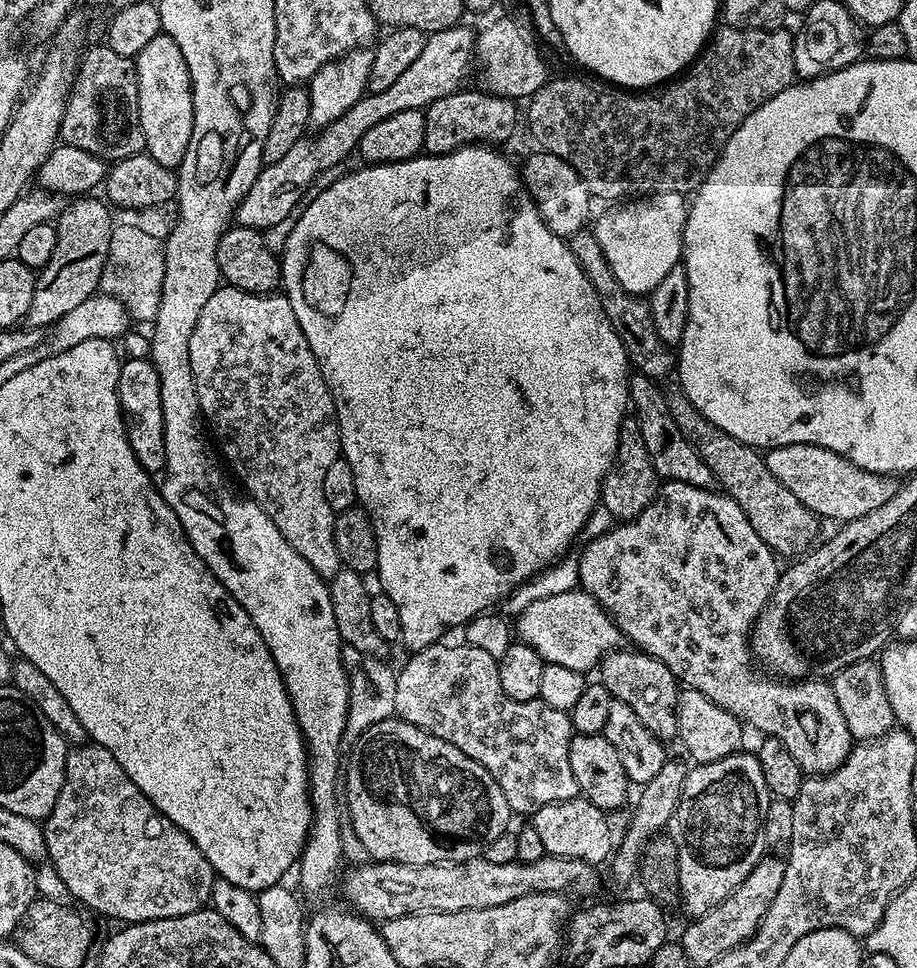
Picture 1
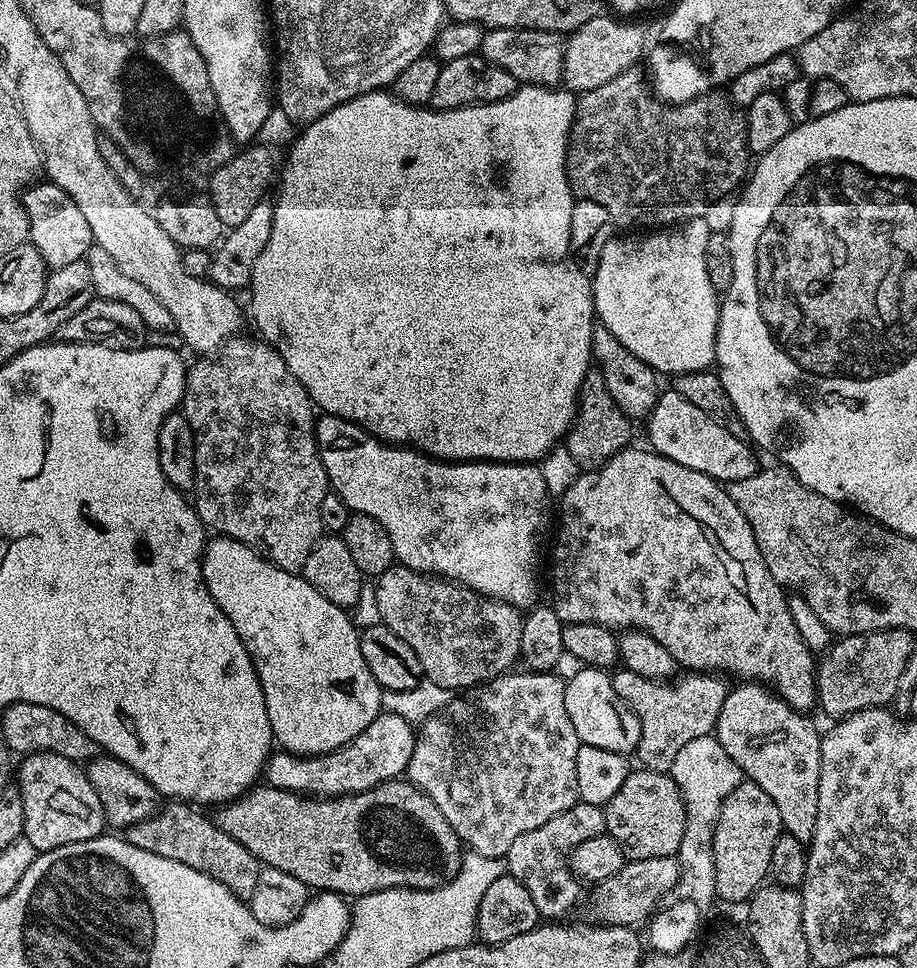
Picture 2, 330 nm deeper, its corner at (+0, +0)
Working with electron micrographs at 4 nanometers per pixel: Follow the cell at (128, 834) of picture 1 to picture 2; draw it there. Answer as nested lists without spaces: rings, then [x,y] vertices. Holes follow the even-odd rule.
[[[172,802],[161,807],[156,815],[142,822],[133,824],[127,829],[126,839],[142,850],[150,850],[162,858],[174,858],[174,862],[182,862],[182,866],[190,866],[226,886],[230,894],[242,901],[247,901],[254,894],[254,886],[258,883],[261,870],[260,861],[242,846],[242,842],[234,842],[230,834],[220,829],[213,819],[203,816],[203,811],[184,802]]]

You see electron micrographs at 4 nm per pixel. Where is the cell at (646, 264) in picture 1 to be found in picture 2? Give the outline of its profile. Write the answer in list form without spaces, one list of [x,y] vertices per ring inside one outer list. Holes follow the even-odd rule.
[[[697,218],[647,234],[613,235],[602,250],[598,270],[590,278],[594,312],[602,327],[610,330],[630,354],[649,364],[656,373],[664,375],[665,372],[669,378],[706,372],[716,363],[720,300],[714,286],[710,286],[710,274],[706,274],[708,234],[706,222]]]

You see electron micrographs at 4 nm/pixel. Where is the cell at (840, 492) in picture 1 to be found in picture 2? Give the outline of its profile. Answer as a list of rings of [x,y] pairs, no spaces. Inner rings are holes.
[[[675,390],[661,391],[654,410],[646,417],[647,424],[647,443],[651,451],[690,470],[698,470],[698,474],[706,474],[711,480],[730,485],[742,478],[750,478],[758,471],[755,456],[757,453],[750,447],[747,439],[733,434],[715,416],[698,410],[698,406],[686,402],[686,398],[682,398],[682,394]]]

